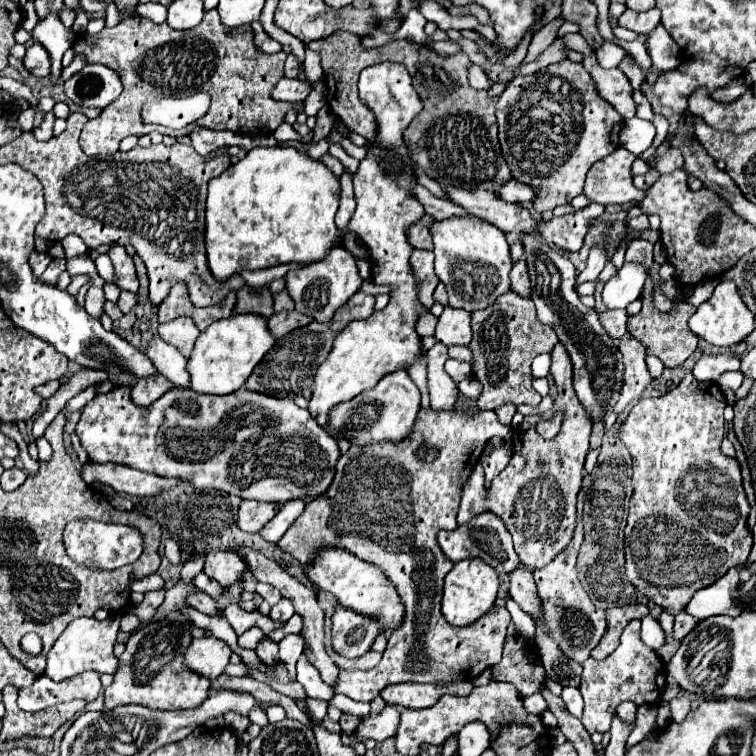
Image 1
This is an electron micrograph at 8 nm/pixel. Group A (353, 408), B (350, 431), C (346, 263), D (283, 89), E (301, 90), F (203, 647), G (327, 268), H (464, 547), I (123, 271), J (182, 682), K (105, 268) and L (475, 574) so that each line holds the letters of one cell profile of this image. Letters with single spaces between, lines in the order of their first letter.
A B
C G
D E
F
H
I
J
K
L

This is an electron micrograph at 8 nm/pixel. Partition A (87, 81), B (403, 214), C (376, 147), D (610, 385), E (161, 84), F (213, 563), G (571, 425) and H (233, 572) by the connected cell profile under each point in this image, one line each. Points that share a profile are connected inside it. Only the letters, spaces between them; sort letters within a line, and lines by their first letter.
A
B C
D
E
F H
G

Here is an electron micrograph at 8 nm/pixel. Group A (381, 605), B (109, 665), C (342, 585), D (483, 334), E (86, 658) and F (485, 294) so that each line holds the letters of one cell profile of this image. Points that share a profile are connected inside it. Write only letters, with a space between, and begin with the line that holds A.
A C
B E
D
F

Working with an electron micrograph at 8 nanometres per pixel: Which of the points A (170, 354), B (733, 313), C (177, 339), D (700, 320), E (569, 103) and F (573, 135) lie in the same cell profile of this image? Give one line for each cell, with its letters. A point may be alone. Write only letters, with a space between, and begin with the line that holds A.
A
B D
C
E F

